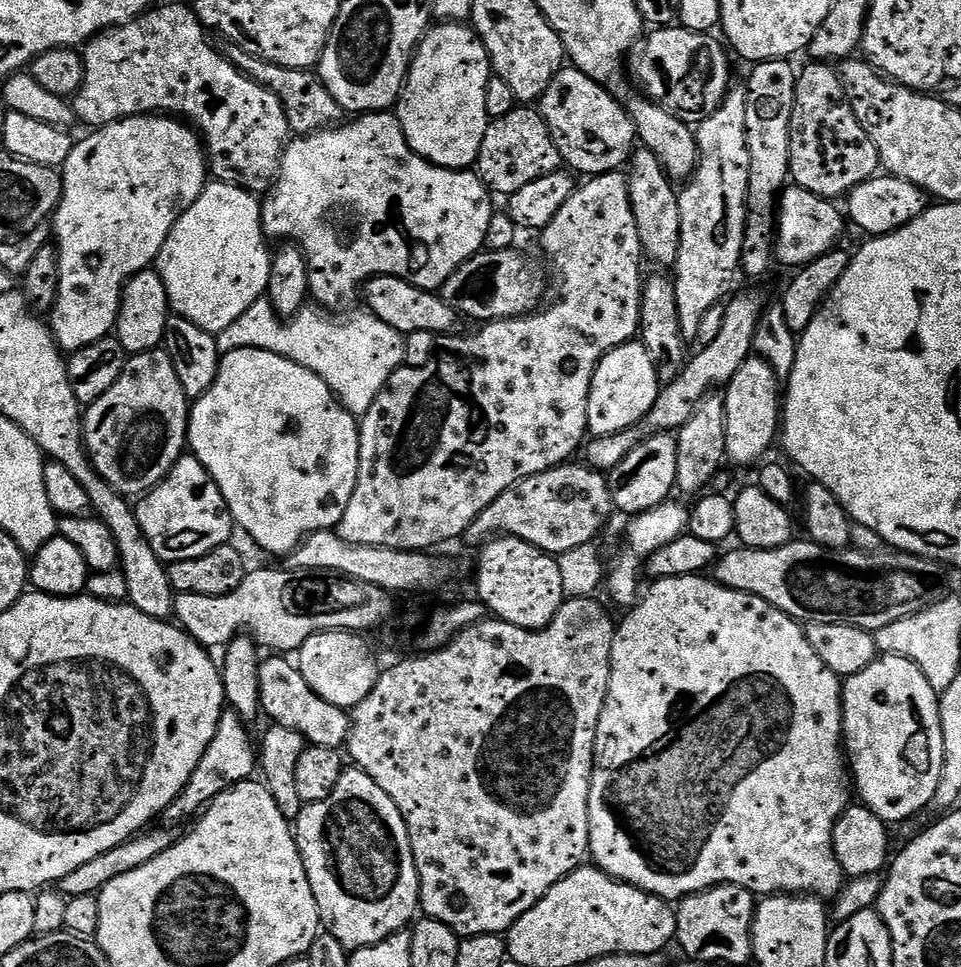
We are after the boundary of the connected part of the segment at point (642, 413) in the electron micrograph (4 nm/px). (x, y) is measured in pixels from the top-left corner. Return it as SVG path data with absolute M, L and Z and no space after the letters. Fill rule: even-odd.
M643 342L623 344L610 350L594 370L588 399L589 433L593 437L609 436L633 428L650 414L650 406L654 406L661 387L654 358L650 358Z

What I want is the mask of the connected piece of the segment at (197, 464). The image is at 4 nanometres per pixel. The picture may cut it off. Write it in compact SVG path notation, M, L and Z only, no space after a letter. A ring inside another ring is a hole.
M191 454L181 456L178 463L172 467L172 473L152 489L135 505L136 517L158 558L165 562L202 558L202 554L213 552L215 548L229 543L233 538L234 516L230 511L228 501L225 499L220 486L216 483L212 473L204 468L202 462Z

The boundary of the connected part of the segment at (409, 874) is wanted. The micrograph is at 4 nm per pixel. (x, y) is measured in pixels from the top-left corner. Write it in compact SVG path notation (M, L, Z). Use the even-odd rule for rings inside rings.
M345 767L342 778L338 778L338 786L334 786L334 794L330 794L330 798L326 798L322 802L305 804L300 810L300 817L294 821L294 835L300 857L306 866L306 878L310 878L310 890L314 890L314 902L318 902L318 914L323 931L338 938L338 942L342 942L344 948L355 950L374 946L378 942L390 938L390 934L405 931L417 919L420 908L420 879L418 870L414 866L414 854L410 850L410 838L406 830L404 815L398 810L398 806L394 806L394 802L390 802L390 794L386 794L386 790L382 790L382 786L378 786L374 782L374 778L370 778L361 768Z

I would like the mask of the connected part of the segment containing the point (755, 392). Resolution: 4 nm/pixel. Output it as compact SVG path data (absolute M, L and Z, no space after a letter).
M751 355L734 374L734 378L723 389L724 409L726 410L726 446L728 447L727 459L736 464L756 464L772 448L772 443L777 443L778 437L782 432L782 384L781 377L777 376L767 361L761 356Z

